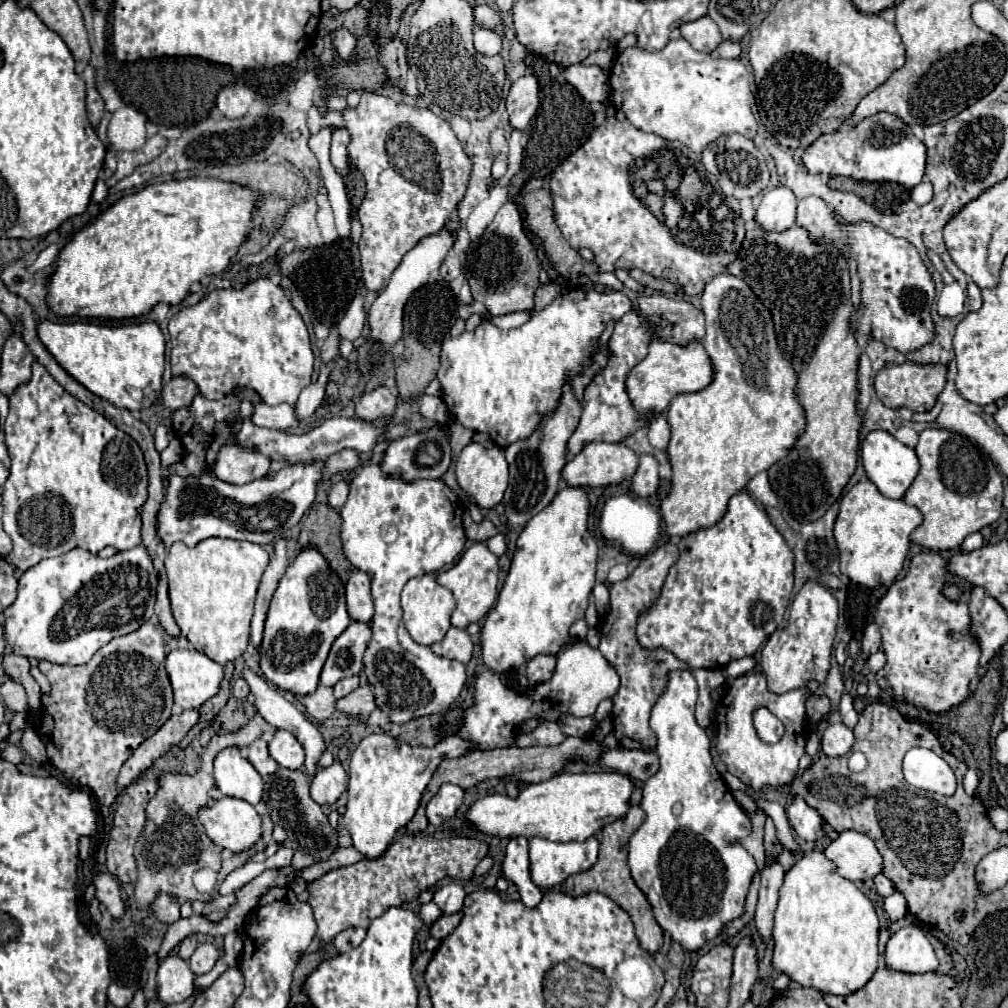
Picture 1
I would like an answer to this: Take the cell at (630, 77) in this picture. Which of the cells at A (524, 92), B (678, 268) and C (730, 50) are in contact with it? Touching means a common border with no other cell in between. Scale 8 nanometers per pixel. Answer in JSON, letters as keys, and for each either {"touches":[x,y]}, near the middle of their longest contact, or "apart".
{"A":"apart","B":{"touches":[648,132]},"C":{"touches":[726,58]}}

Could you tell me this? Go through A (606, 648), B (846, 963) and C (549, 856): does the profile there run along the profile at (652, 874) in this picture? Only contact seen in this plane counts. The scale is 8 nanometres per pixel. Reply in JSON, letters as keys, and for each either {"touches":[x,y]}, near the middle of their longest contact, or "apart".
{"A":{"touches":[655,701]},"B":"apart","C":"apart"}

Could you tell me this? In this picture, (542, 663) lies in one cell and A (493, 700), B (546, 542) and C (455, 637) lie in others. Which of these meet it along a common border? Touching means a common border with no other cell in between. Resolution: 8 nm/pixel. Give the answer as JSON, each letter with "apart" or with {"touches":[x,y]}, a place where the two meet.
{"A":{"touches":[551,675]},"B":{"touches":[539,654]},"C":"apart"}

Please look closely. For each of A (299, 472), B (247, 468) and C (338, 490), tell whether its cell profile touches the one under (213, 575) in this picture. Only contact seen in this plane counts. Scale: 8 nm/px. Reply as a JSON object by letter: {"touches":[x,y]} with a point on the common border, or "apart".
{"A":{"touches":[210,538]},"B":"apart","C":"apart"}

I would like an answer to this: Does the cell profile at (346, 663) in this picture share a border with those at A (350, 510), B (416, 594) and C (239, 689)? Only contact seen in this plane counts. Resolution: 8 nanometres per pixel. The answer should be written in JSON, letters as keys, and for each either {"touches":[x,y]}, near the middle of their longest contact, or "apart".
{"A":{"touches":[367,647]},"B":"apart","C":"apart"}

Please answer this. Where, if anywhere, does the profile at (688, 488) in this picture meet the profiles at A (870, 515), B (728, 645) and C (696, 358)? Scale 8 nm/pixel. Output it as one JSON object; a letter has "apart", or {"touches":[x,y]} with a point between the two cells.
{"A":"apart","B":{"touches":[718,520]},"C":{"touches":[700,388]}}

